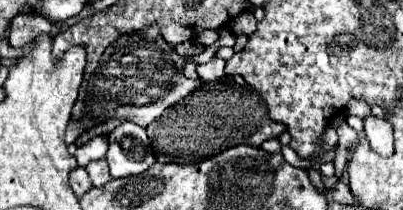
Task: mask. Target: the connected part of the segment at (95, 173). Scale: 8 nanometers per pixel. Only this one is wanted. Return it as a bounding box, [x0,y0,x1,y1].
[86,158,110,187]

